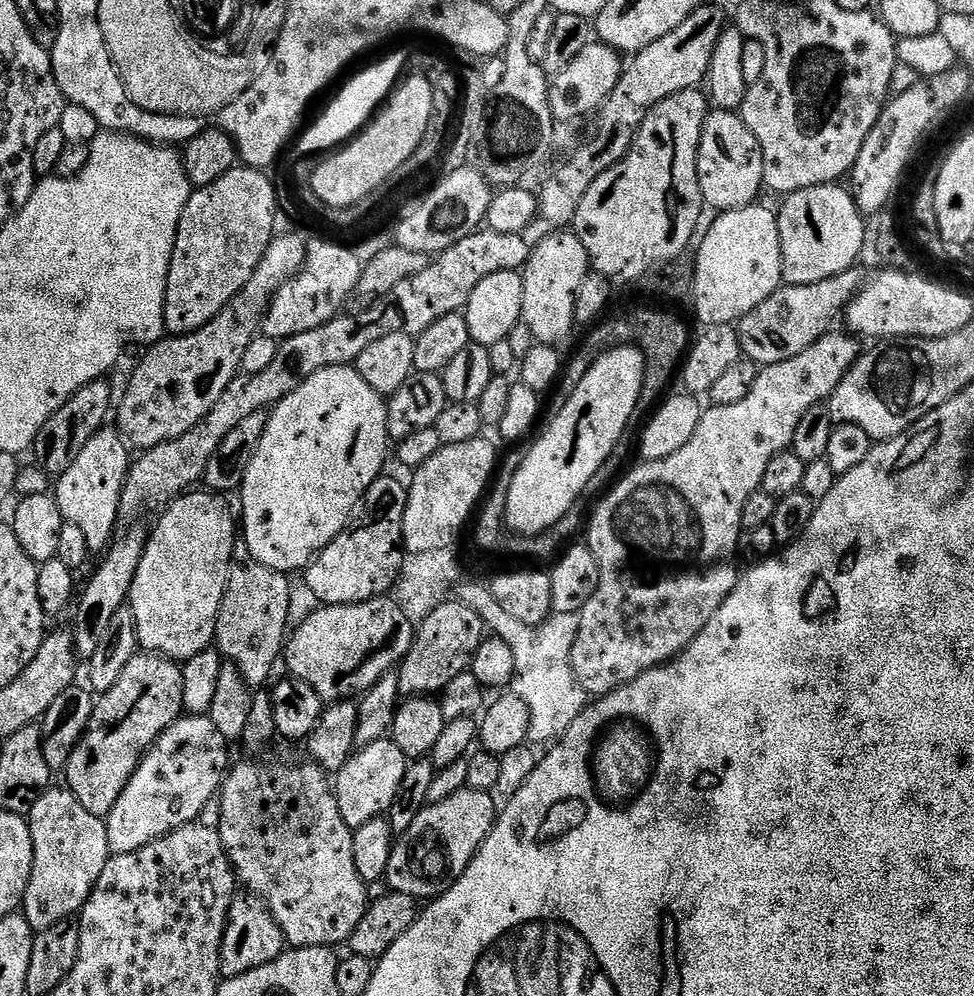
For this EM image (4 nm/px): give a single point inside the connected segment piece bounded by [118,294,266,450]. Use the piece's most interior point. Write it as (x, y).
(177, 385)

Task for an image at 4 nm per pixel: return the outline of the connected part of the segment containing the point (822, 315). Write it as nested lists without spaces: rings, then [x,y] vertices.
[[[856,270],[838,274],[813,284],[789,284],[776,289],[770,298],[762,301],[750,314],[738,321],[740,334],[740,351],[756,363],[756,366],[767,366],[786,362],[802,350],[814,346],[823,336],[827,336],[836,315],[843,313],[852,297],[860,291],[862,279]]]

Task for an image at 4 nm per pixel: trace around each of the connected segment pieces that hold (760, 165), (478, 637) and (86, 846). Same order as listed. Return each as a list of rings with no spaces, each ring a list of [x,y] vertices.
[[[709,111],[704,120],[704,129],[700,135],[700,145],[696,155],[696,169],[700,179],[700,195],[703,203],[720,212],[729,212],[735,208],[745,208],[753,203],[756,196],[764,188],[764,163],[762,162],[762,146],[758,146],[758,138],[746,126],[743,115],[736,112]]]
[[[453,598],[438,606],[415,629],[415,640],[399,665],[398,688],[404,694],[440,694],[458,674],[469,671],[478,646],[486,639],[484,619],[470,606]]]
[[[54,789],[43,791],[28,811],[34,869],[24,894],[22,912],[38,934],[75,917],[83,909],[112,852],[103,819],[86,810],[71,789]]]

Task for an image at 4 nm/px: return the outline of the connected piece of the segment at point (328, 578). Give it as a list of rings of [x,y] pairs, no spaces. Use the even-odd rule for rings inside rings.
[[[381,474],[370,486],[362,501],[362,511],[351,527],[323,548],[316,560],[308,565],[308,588],[320,599],[321,605],[364,603],[395,589],[406,555],[404,515],[408,490],[405,481],[388,475]]]

